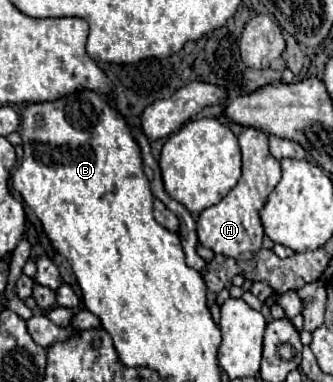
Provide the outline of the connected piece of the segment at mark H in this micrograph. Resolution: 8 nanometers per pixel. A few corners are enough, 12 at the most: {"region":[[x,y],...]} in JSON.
{"region":[[244,130],[242,178],[198,218],[204,248],[238,262],[262,248],[260,210],[280,182],[268,134]]}

